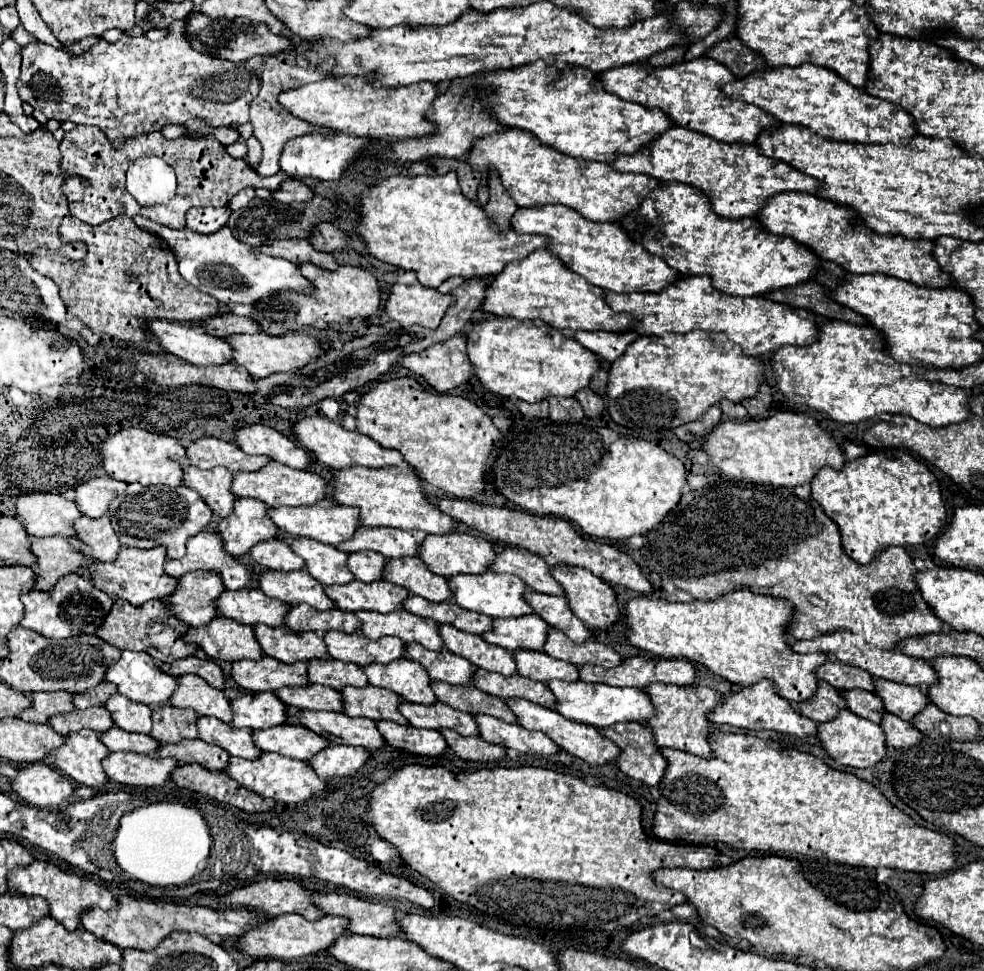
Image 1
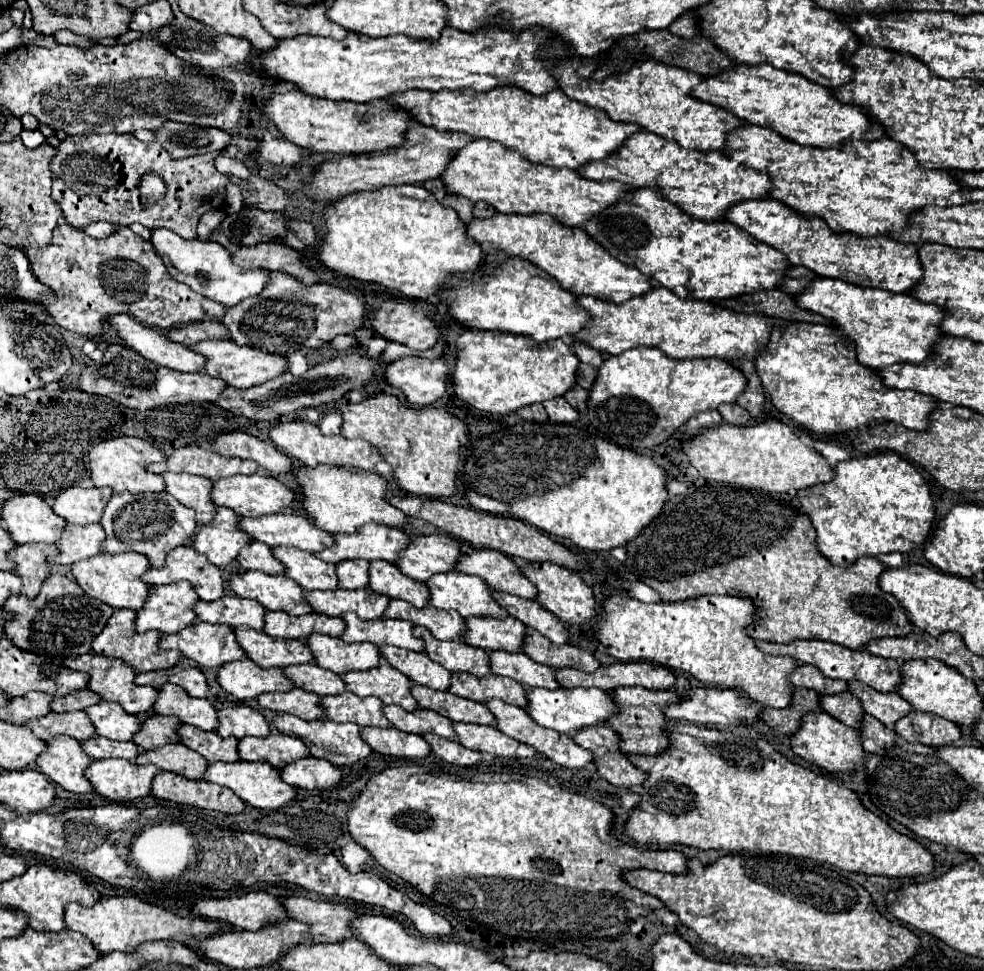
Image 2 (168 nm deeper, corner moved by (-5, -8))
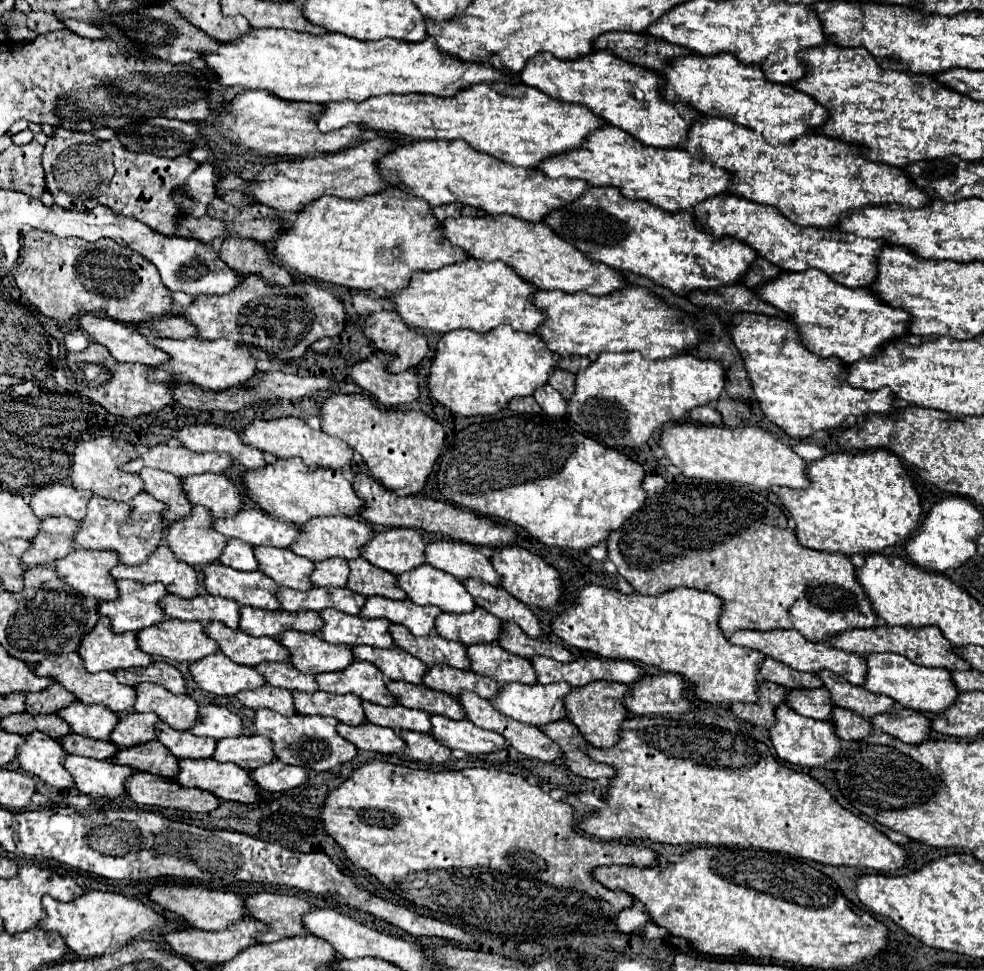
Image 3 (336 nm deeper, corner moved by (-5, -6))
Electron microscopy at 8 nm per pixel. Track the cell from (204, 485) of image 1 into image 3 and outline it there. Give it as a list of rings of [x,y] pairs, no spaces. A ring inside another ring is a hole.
[[[142,468],[138,474],[146,482],[146,492],[170,506],[170,512],[166,512],[166,520],[176,522],[190,516],[192,502],[184,492],[182,478],[172,476],[170,472],[160,472],[156,468]]]

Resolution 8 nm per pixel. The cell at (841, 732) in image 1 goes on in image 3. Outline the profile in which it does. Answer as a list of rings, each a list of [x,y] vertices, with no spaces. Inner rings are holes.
[[[786,704],[778,706],[778,720],[776,720],[774,728],[770,728],[770,738],[776,748],[776,754],[786,762],[796,764],[796,766],[804,766],[804,768],[824,766],[826,762],[830,762],[832,758],[836,758],[840,754],[840,750],[842,750],[840,738],[834,734],[836,732],[834,732],[832,722],[800,716],[798,712],[794,712]]]

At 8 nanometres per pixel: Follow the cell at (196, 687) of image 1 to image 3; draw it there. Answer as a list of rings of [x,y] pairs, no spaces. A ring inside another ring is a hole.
[[[138,684],[136,712],[154,712],[174,730],[188,730],[198,722],[198,704],[190,696],[176,696],[160,684]]]

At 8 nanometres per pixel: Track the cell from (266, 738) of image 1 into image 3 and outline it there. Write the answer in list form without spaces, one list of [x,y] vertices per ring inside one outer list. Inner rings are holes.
[[[238,736],[218,740],[218,748],[212,758],[218,762],[234,762],[248,770],[256,770],[278,760],[274,754],[274,744],[266,736]]]

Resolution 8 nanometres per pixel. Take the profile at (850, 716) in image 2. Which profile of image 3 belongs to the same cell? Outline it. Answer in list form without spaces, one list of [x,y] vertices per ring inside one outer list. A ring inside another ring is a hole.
[[[826,688],[816,690],[792,690],[790,700],[786,702],[790,708],[796,708],[798,714],[814,718],[814,720],[830,720],[834,704],[832,696]]]

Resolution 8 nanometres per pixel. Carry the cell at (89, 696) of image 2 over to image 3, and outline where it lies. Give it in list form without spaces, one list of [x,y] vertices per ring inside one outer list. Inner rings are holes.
[[[50,684],[50,688],[36,692],[36,694],[28,694],[26,696],[26,712],[30,714],[54,714],[62,708],[66,708],[68,704],[72,704],[76,698],[70,690],[66,690],[62,684]]]

